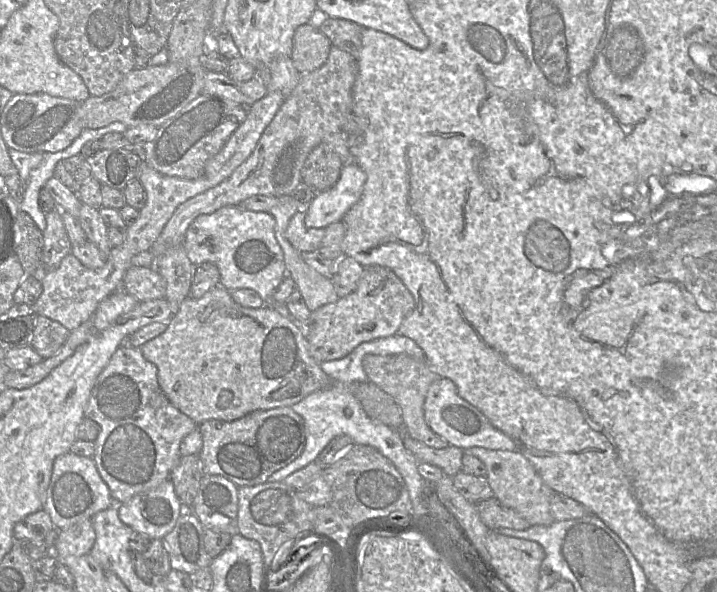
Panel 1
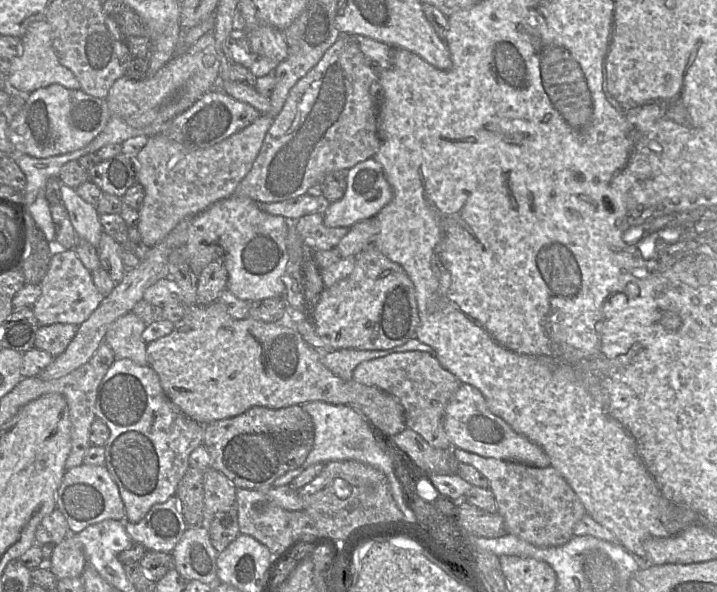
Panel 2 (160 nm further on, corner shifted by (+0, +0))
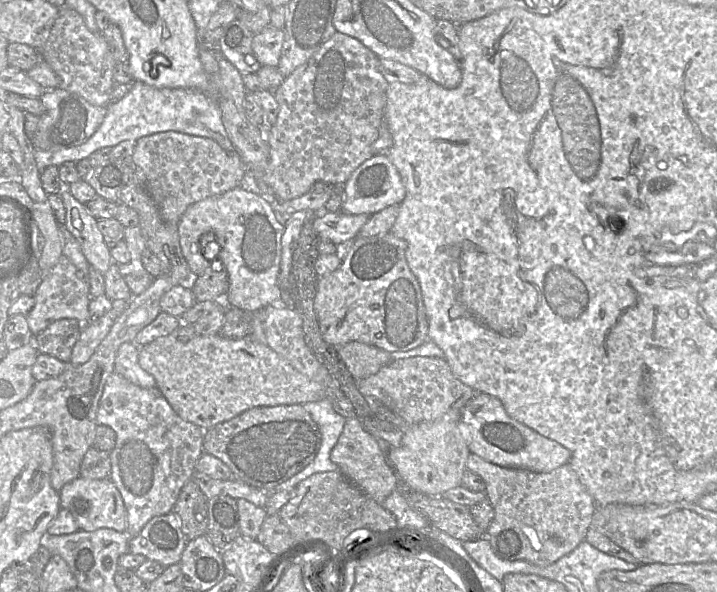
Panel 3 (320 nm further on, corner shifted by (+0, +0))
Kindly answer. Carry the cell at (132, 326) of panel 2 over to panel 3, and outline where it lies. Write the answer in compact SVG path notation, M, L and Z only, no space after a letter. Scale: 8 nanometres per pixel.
M122 343L115 357L114 372L141 388L155 388L156 381L152 375L141 368L138 354L139 346L136 343Z

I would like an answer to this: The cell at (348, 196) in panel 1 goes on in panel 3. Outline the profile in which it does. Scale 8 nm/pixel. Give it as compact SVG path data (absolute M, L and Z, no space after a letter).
M379 153L356 168L344 183L344 202L341 211L349 214L373 215L388 206L400 205L405 195L406 189L398 170L386 153Z

